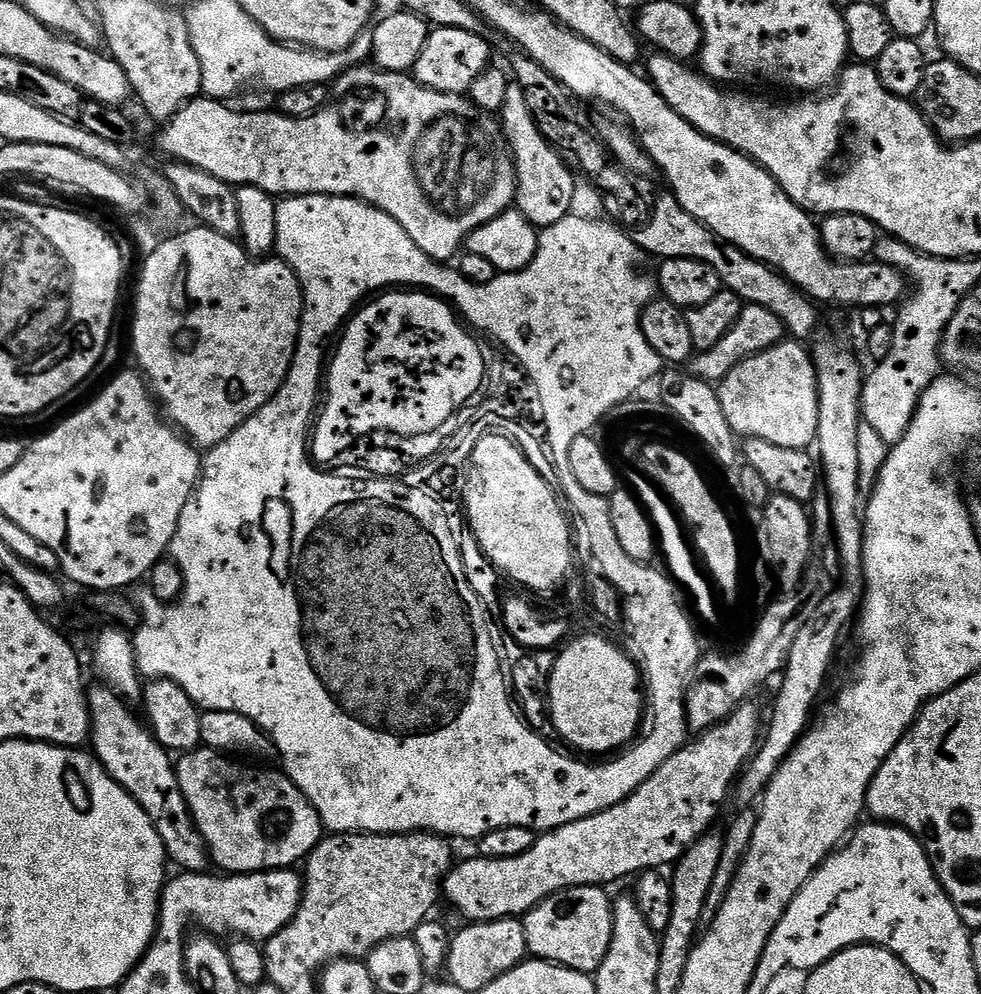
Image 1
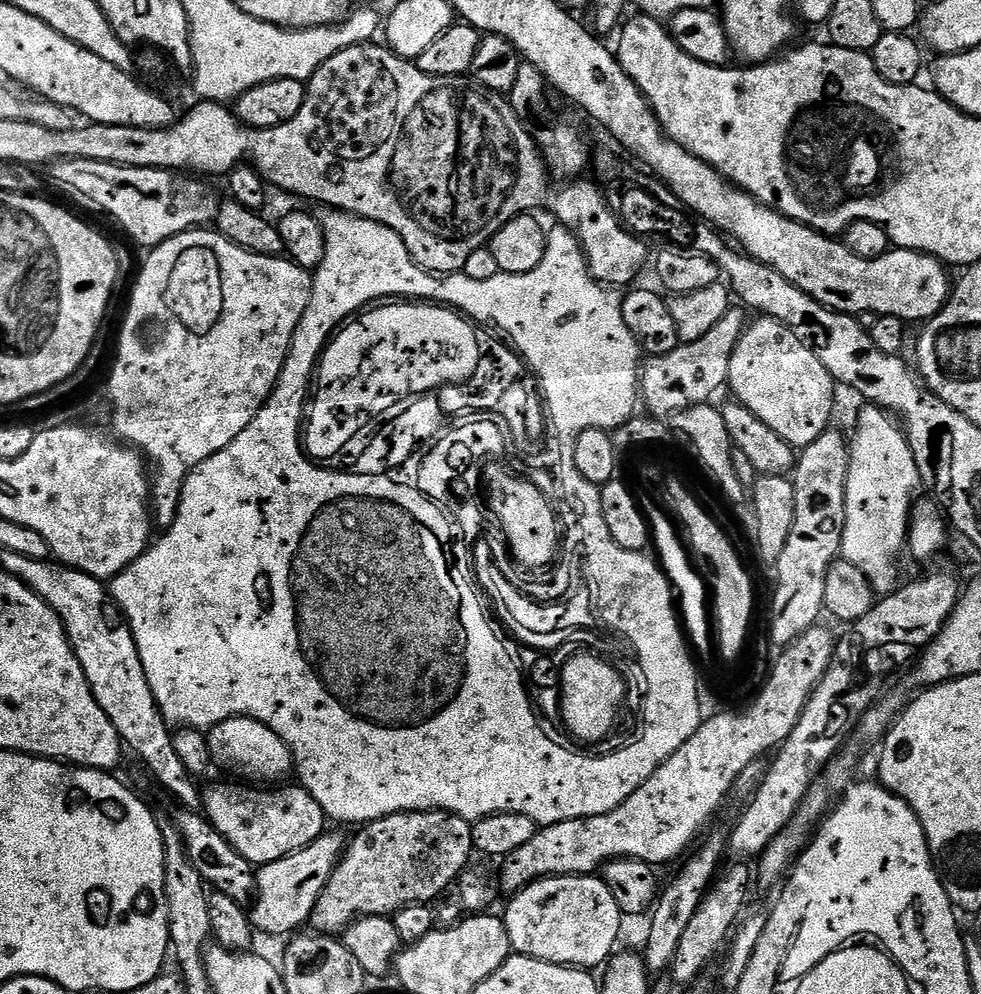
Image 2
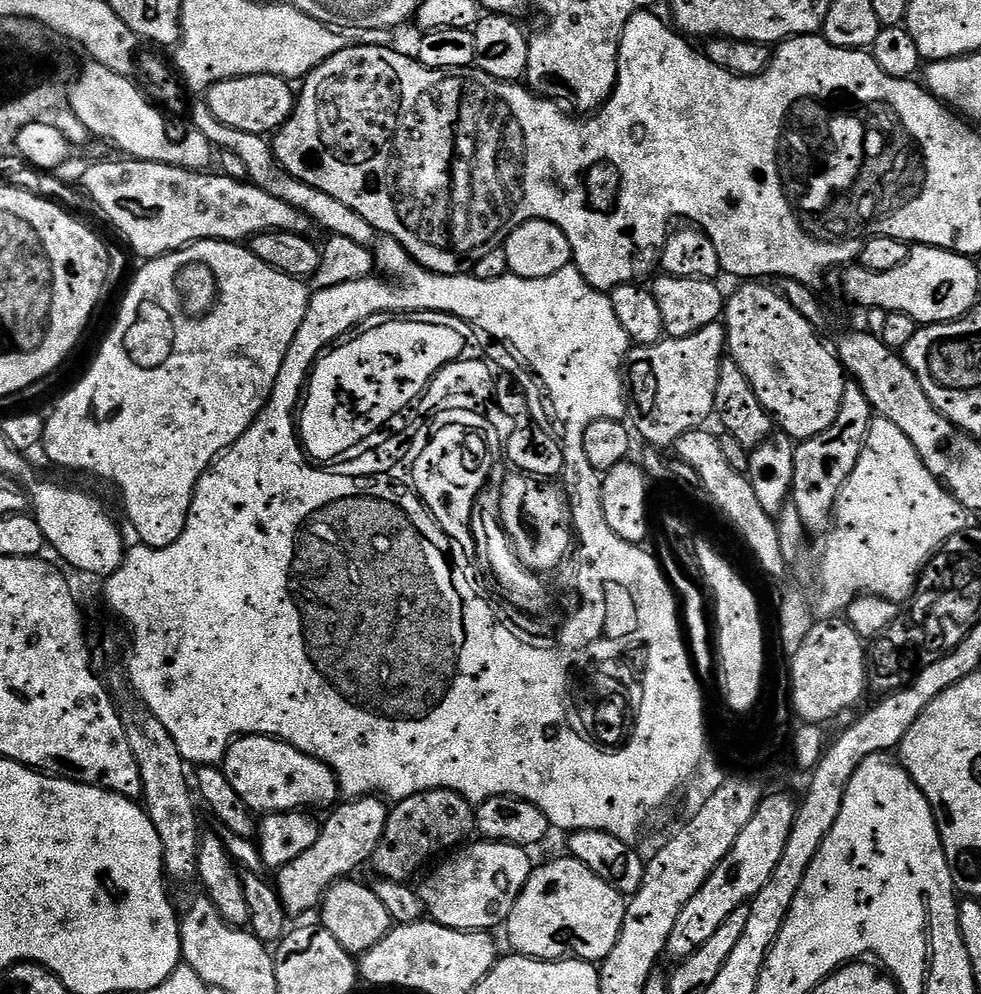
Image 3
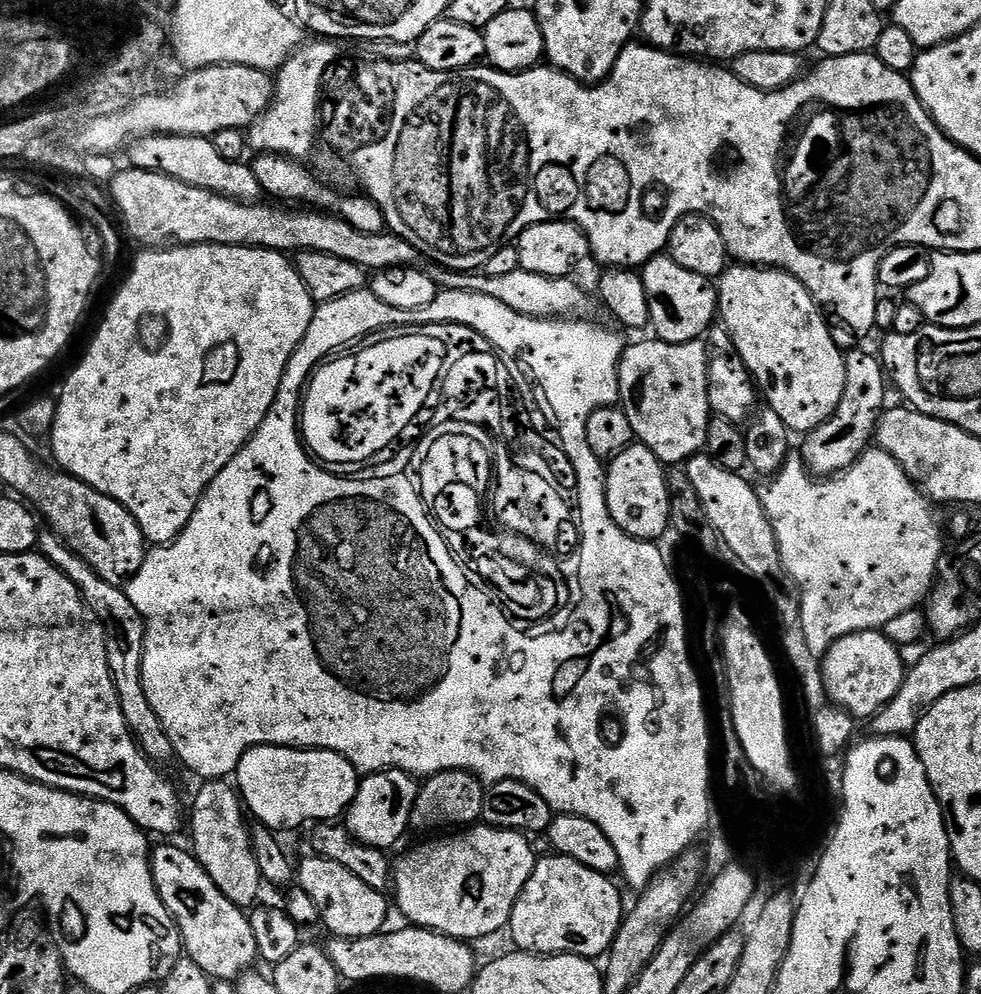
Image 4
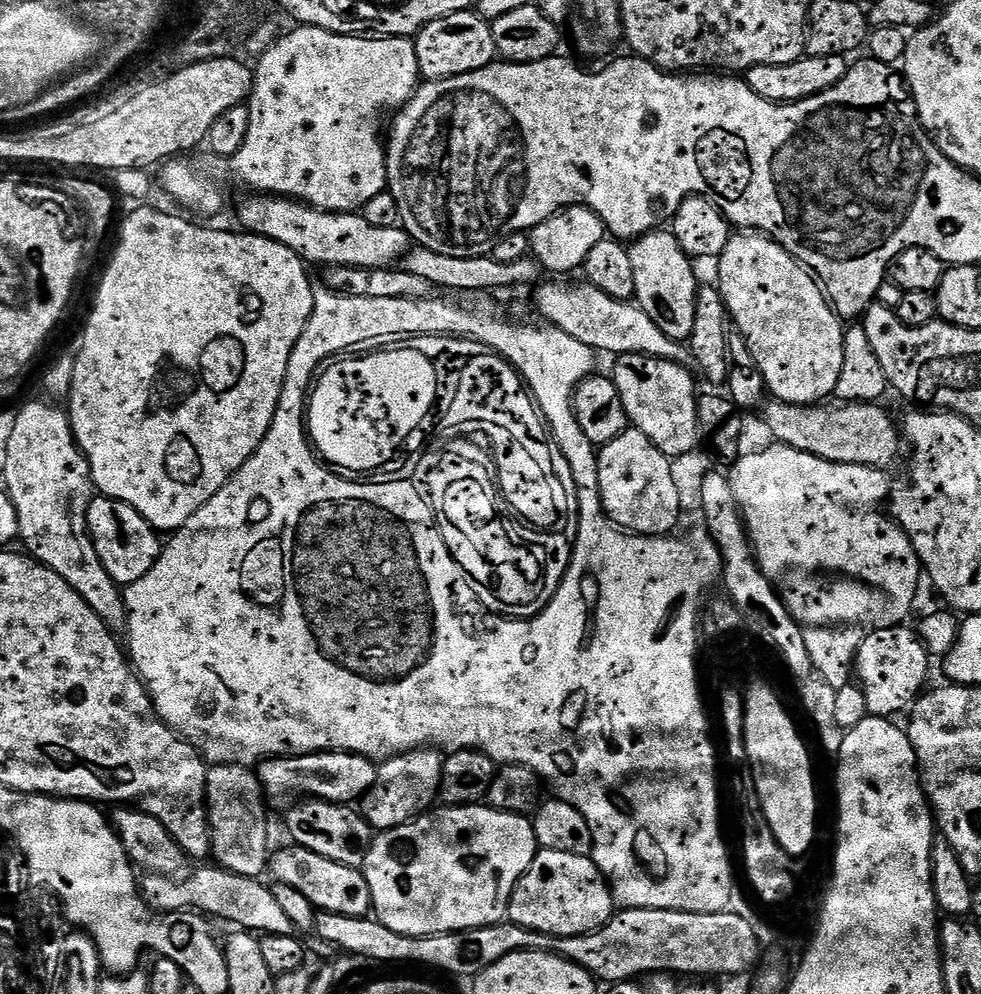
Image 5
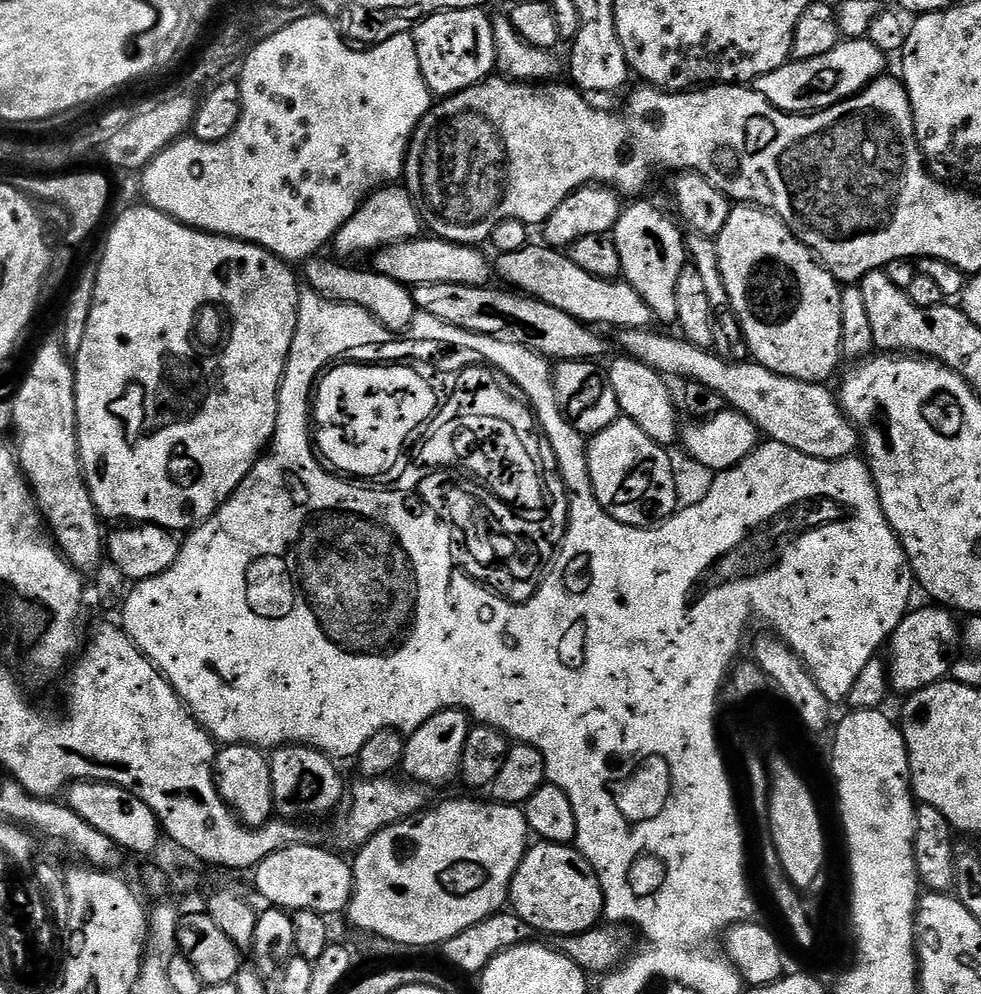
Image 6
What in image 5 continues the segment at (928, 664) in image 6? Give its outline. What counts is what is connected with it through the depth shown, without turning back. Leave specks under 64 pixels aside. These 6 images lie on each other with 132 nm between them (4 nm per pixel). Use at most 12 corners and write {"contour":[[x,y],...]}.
{"contour":[[915,627],[879,628],[854,676],[870,716],[907,713],[930,653]]}

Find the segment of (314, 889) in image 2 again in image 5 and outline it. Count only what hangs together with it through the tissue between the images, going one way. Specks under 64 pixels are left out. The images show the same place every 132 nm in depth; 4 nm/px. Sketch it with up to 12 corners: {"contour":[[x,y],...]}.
{"contour":[[437,749],[389,756],[359,801],[385,832],[427,813],[444,776]]}

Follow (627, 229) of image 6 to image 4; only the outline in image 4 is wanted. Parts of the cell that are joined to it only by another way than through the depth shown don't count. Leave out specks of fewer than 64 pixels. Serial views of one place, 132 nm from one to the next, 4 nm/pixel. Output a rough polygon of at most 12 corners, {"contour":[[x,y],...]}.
{"contour":[[661,254],[640,272],[655,339],[699,340],[718,288]]}

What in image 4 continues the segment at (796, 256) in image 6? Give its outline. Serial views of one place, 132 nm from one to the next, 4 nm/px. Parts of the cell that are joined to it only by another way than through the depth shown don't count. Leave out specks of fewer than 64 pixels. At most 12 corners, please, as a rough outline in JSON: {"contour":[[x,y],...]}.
{"contour":[[733,263],[718,316],[763,403],[813,432],[845,353],[798,278]]}

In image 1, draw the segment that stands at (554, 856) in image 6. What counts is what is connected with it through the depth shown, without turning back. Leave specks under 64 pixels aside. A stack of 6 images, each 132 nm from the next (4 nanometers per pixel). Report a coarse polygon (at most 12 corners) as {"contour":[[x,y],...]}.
{"contour":[[567,888],[522,920],[535,959],[595,974],[613,897]]}

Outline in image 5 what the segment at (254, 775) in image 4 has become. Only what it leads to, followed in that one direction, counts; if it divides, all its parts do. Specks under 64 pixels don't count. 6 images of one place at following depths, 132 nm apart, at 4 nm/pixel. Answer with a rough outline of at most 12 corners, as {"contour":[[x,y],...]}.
{"contour":[[353,752],[259,761],[269,801],[364,799],[377,765]]}

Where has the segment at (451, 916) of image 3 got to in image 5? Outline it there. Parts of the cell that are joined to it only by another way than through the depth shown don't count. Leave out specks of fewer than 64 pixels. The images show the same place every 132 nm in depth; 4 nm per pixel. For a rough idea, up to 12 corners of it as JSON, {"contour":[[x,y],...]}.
{"contour":[[445,805],[373,839],[403,936],[501,923],[540,850],[527,815]]}

